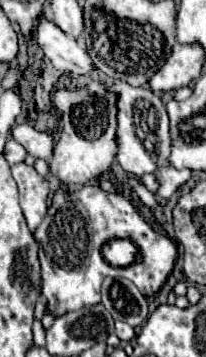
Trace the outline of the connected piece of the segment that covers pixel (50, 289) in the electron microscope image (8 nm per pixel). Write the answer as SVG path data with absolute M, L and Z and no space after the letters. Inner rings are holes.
M83 187L81 191L63 191L63 189L57 189L53 193L53 201L49 205L49 211L45 215L45 219L41 221L41 225L37 227L35 231L35 239L39 241L39 261L41 261L41 289L43 289L43 295L47 297L49 301L49 311L53 315L63 315L67 311L75 311L75 309L81 309L81 307L89 307L89 305L95 305L101 301L101 283L105 277L113 275L113 277L129 277L141 293L151 293L155 295L161 285L165 283L167 275L171 273L173 265L175 265L175 259L177 259L177 245L167 237L167 235L161 235L157 231L153 231L141 217L139 213L135 211L135 207L121 195L121 193L115 193L115 191L103 191L101 187ZM111 239L131 239L135 241L137 249L139 249L139 259L133 263L133 267L125 267L125 269L117 269L117 267L111 267L103 255L101 255L101 247L111 241Z

